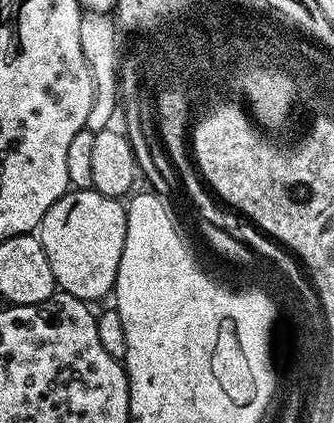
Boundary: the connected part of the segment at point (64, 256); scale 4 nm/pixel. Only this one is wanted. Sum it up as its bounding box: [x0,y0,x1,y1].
[37,189,127,301]

